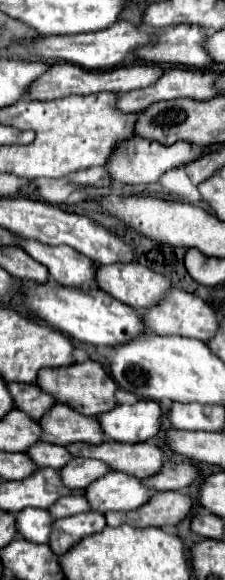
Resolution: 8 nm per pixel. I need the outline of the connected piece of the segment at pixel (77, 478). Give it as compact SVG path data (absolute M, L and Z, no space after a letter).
M75 458L65 468L61 468L61 480L67 488L87 488L93 480L99 480L109 472L109 464L101 464L101 460Z

